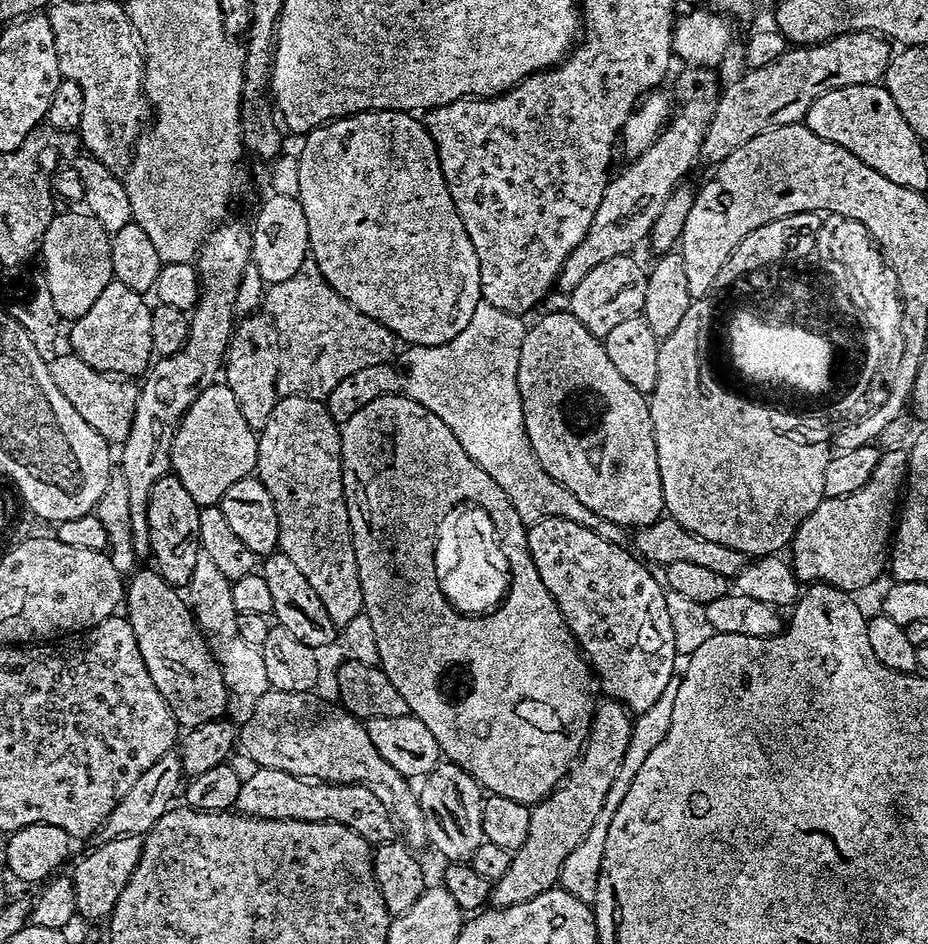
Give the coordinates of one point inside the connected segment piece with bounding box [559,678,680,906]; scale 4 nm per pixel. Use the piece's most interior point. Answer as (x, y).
(579, 876)

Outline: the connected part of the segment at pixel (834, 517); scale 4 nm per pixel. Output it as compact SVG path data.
M888 450L881 455L880 462L874 474L866 482L866 486L859 488L858 490L850 493L848 496L829 496L820 501L820 504L813 510L811 514L800 524L799 530L797 530L795 536L792 537L792 543L790 545L790 563L792 565L793 572L796 573L797 580L801 582L819 582L821 584L829 584L835 588L841 588L846 594L856 594L859 588L868 588L876 579L879 578L883 572L886 572L886 553L889 551L890 543L894 536L894 513L898 508L898 496L896 500L896 491L900 492L902 485L905 483L908 474L908 455L909 453L904 450Z

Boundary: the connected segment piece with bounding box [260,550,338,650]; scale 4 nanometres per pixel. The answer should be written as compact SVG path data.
M281 550L273 552L263 559L260 566L261 576L266 580L269 593L273 597L271 613L277 625L294 635L300 642L305 642L311 648L320 650L322 646L330 645L338 638L338 626L330 618L321 598L310 581L301 573L300 569L290 561Z

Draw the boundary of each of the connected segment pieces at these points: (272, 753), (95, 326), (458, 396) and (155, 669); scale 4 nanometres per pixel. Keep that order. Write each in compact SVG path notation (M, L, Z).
M269 690L254 706L250 720L239 729L238 744L242 752L254 758L262 768L270 770L286 770L286 774L300 776L304 780L315 780L326 784L365 784L368 789L381 800L402 837L403 843L409 849L420 850L427 845L428 834L427 821L423 808L420 805L420 797L412 790L409 777L400 776L382 754L370 742L370 734L367 727L343 706L327 704L322 697L316 696L315 691L310 692L277 692Z
M111 282L99 294L90 310L82 317L71 321L71 351L86 366L117 378L140 378L148 372L154 360L151 344L151 316L153 309L141 293L130 286Z
M482 302L474 310L474 318L470 318L470 326L466 326L466 330L462 330L462 334L458 334L458 338L454 338L449 344L439 344L429 348L412 346L404 350L408 352L401 351L398 364L401 369L406 370L406 395L414 402L426 406L426 410L438 414L438 418L442 418L442 422L450 426L462 450L466 450L466 454L470 454L472 461L482 466L482 470L486 470L486 474L490 474L490 478L494 478L494 482L502 486L518 518L526 526L551 516L561 516L564 520L573 520L594 530L594 534L606 538L611 544L627 545L630 536L625 529L594 514L594 510L582 506L582 502L578 502L578 498L574 498L574 494L570 494L566 486L559 484L546 472L534 454L528 430L524 425L524 411L519 390L520 351L526 331L526 324L520 320L523 319L519 315L503 312Z
M155 570L140 572L126 584L126 618L138 638L138 650L158 686L158 694L176 715L177 725L197 728L225 715L230 697L219 666L208 649L204 636L185 597Z

